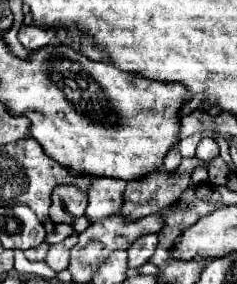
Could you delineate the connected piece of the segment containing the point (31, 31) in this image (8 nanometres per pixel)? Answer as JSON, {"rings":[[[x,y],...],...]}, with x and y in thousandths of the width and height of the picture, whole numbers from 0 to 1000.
{"rings":[[[93,88],[84,116],[76,116],[76,137],[84,151],[110,165],[110,173],[169,173],[186,158],[203,158],[228,130],[228,102],[211,95],[160,95],[160,88]]]}

